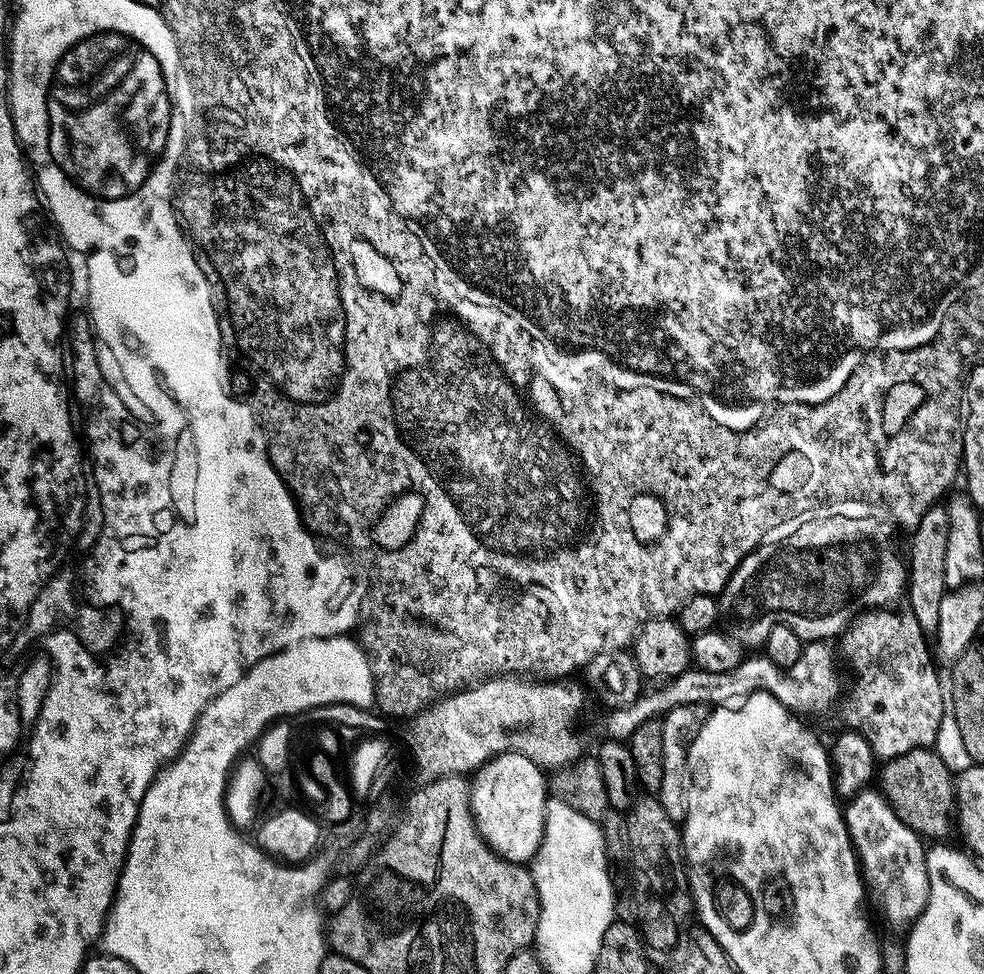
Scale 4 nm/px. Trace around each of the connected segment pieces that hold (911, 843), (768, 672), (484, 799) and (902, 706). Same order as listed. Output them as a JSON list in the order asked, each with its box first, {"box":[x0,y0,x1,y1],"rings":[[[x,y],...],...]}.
[{"box":[843,790,930,929],"rings":[[[865,790],[851,797],[843,814],[848,837],[852,839],[852,847],[856,849],[856,859],[867,895],[871,899],[873,896],[880,903],[880,912],[890,927],[911,929],[924,913],[930,894],[925,841],[919,832],[896,817],[896,812],[888,805],[888,801],[876,790]]]},{"box":[607,654,796,741],"rings":[[[752,654],[749,658],[741,659],[734,670],[721,670],[713,674],[711,670],[702,670],[692,666],[688,671],[671,677],[661,688],[653,692],[645,691],[633,704],[627,704],[621,708],[611,709],[608,716],[607,735],[613,740],[627,741],[628,737],[642,726],[642,722],[663,717],[665,712],[674,710],[674,706],[690,706],[691,704],[707,704],[709,706],[728,706],[733,702],[739,702],[752,692],[768,692],[774,698],[778,698],[785,705],[796,702],[796,685],[784,682],[785,669],[778,668],[770,662],[770,658],[763,654]]]},{"box":[470,752,550,865],"rings":[[[504,752],[476,769],[470,780],[472,817],[489,848],[511,864],[527,865],[536,855],[544,833],[544,811],[550,799],[545,773],[530,758]]]},{"box":[838,610,946,761],"rings":[[[865,610],[844,629],[838,643],[856,675],[856,681],[840,708],[840,716],[844,719],[843,727],[852,729],[866,742],[870,742],[870,750],[877,761],[893,760],[902,754],[910,754],[910,750],[932,748],[935,738],[942,730],[940,724],[946,720],[946,692],[940,689],[940,676],[932,665],[933,649],[928,649],[929,637],[918,626],[918,618],[910,610],[888,612],[892,610]]]}]

